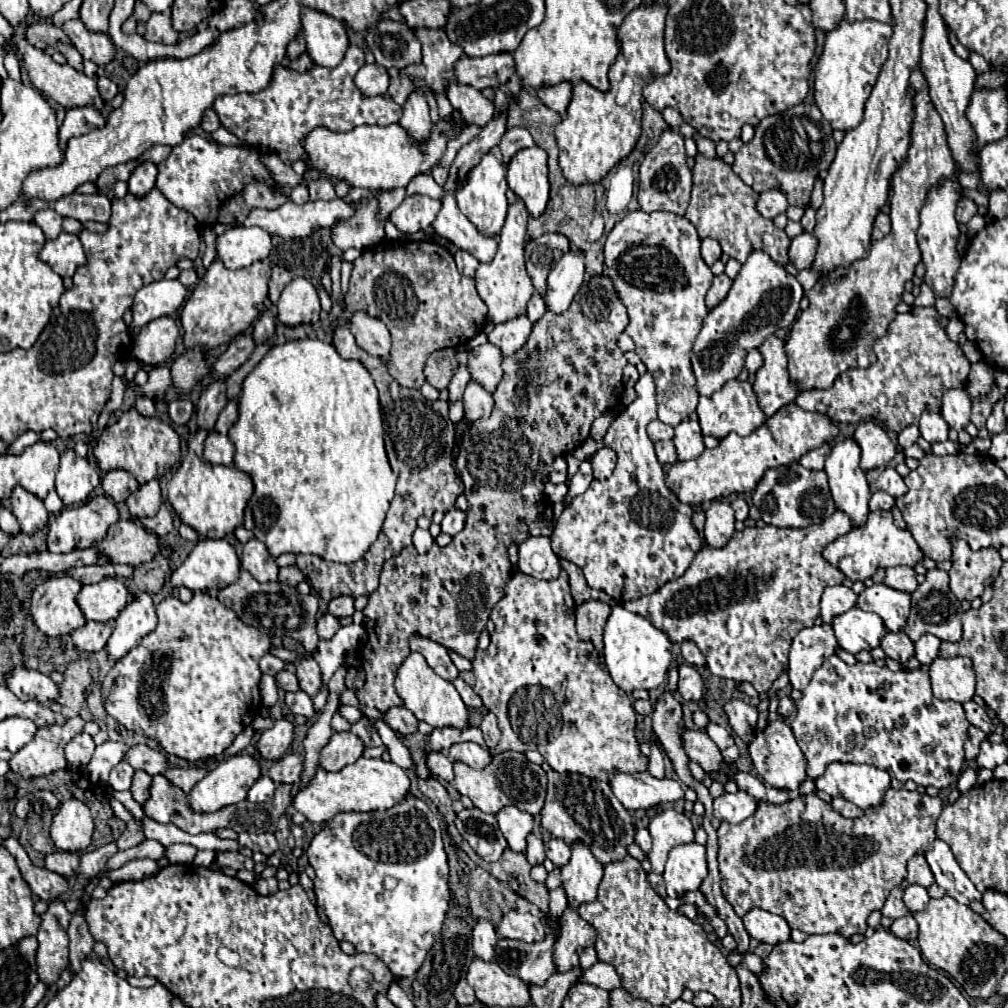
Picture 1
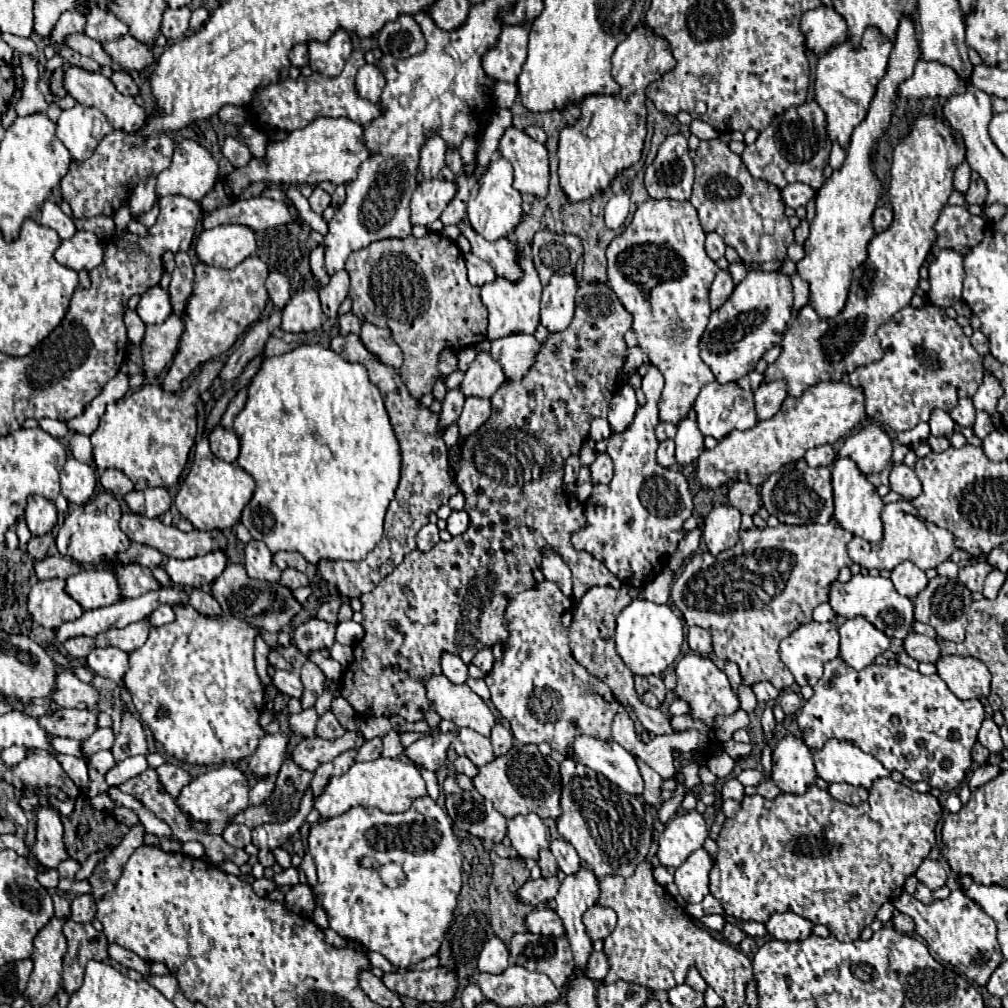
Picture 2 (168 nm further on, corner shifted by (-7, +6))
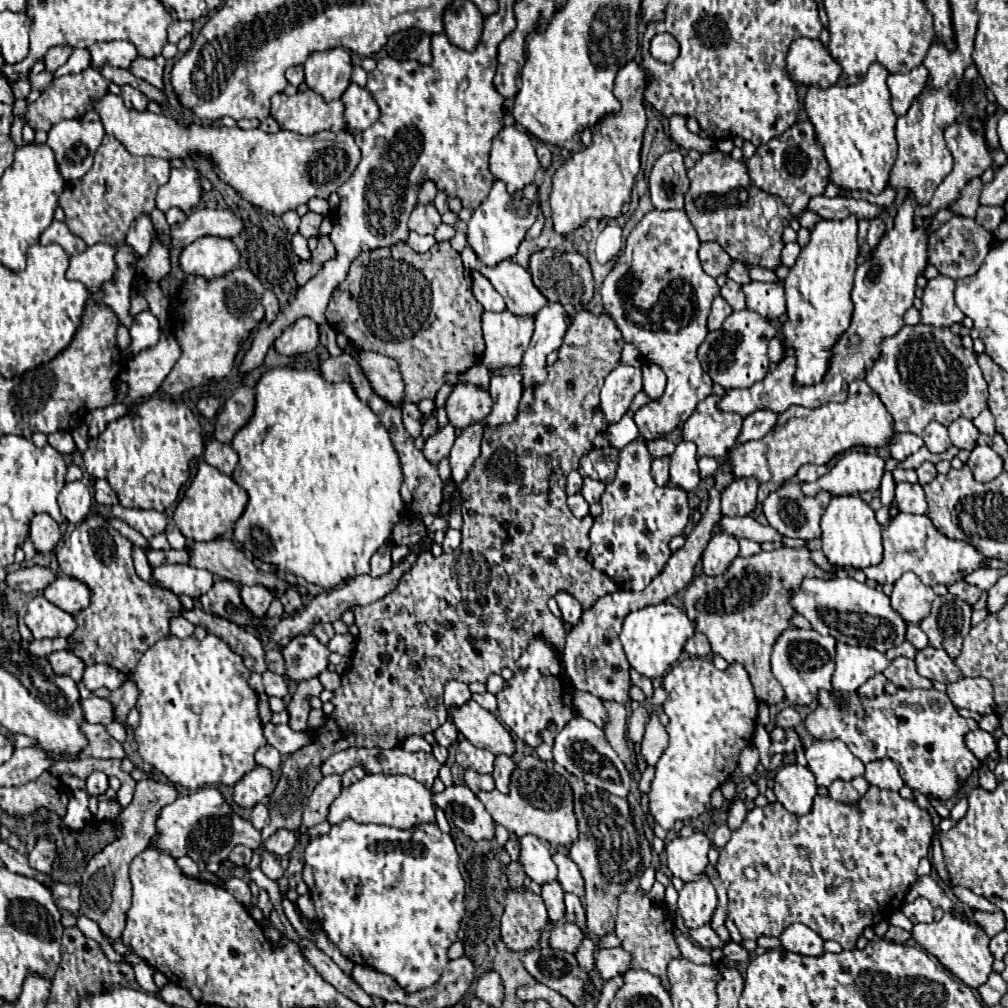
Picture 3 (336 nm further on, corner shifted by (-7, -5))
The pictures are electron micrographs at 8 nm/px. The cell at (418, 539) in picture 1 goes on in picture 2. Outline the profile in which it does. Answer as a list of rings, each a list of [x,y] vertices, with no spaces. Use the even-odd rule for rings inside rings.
[[[427,523],[421,527],[421,531],[417,533],[417,549],[421,551],[429,551],[435,543],[439,543],[439,529],[433,523]]]

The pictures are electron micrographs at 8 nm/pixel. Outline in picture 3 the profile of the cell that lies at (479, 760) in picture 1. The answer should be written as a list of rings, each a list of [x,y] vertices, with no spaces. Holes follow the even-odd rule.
[[[461,740],[457,750],[455,750],[455,760],[463,768],[471,768],[475,772],[491,774],[493,772],[493,760],[495,760],[495,756],[489,750],[475,748],[469,740]]]

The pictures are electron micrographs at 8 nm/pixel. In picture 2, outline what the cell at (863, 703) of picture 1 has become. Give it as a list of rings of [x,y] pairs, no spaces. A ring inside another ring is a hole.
[[[835,657],[823,667],[825,671],[813,687],[813,697],[805,701],[801,713],[797,715],[803,741],[809,749],[823,749],[829,739],[851,741],[861,751],[879,759],[885,769],[899,771],[913,783],[929,781],[931,787],[939,787],[945,793],[959,791],[971,769],[971,747],[975,745],[977,731],[985,719],[979,699],[961,701],[947,689],[937,673],[921,675],[905,665],[867,665],[865,669],[855,671],[841,657]]]

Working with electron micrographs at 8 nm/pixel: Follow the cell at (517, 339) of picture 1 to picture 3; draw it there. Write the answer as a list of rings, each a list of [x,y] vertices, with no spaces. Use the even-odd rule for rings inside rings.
[[[501,368],[493,372],[489,394],[493,400],[491,414],[481,420],[481,426],[499,428],[503,424],[511,424],[519,412],[521,400],[521,374],[519,368]]]

